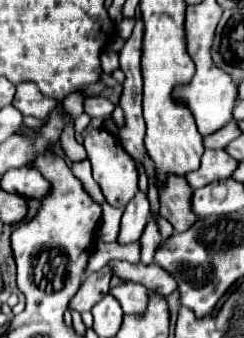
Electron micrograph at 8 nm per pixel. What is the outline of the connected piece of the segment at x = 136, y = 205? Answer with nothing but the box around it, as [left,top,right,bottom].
[117,191,149,243]

